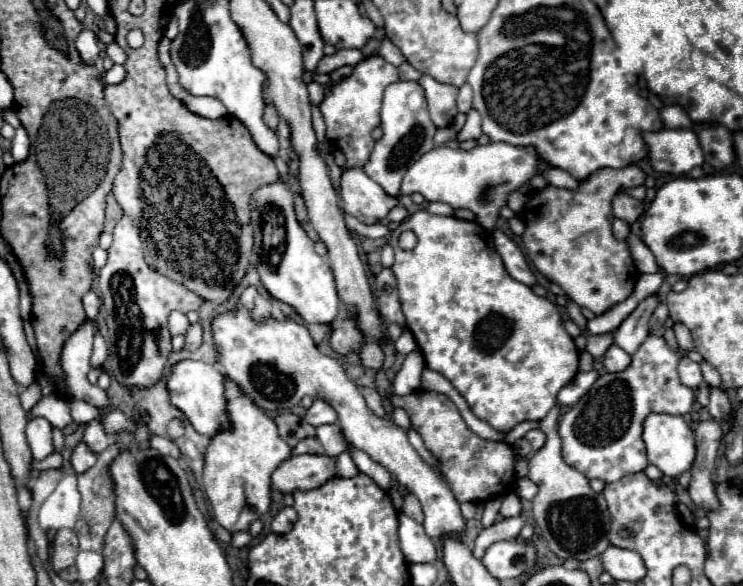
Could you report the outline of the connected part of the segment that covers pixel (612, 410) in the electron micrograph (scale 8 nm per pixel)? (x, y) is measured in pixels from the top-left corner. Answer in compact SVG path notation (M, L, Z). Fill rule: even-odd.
M648 336L626 370L602 374L578 404L560 416L558 434L562 438L564 462L586 478L600 478L604 482L616 482L626 474L642 472L648 466L642 442L644 418L652 412L684 416L694 406L694 390L682 386L676 370L678 362L680 354L664 338Z

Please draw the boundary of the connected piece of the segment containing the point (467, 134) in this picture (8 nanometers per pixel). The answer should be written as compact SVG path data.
M470 110L466 124L460 130L460 134L458 134L458 140L464 142L468 138L480 138L480 136L482 136L482 130L480 130L480 114L476 114L476 110Z

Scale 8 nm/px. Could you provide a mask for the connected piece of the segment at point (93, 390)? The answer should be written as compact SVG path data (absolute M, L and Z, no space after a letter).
M86 320L80 328L66 340L60 364L64 368L68 400L84 400L96 408L110 406L106 390L92 386L86 378L90 370L90 356L92 356L92 340L94 330L92 322Z

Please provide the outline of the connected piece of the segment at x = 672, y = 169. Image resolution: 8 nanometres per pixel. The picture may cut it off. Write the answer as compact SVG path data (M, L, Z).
M658 130L644 134L648 158L656 172L682 176L694 166L702 166L704 156L698 136L692 130Z

